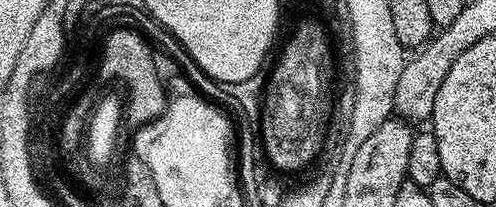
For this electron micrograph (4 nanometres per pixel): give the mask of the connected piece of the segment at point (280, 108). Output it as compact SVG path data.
M303 20L287 40L279 61L269 69L266 87L261 95L261 119L257 124L261 133L261 147L267 163L276 173L299 172L315 160L323 148L331 116L331 79L335 76L335 56L331 53L331 40L315 20Z

